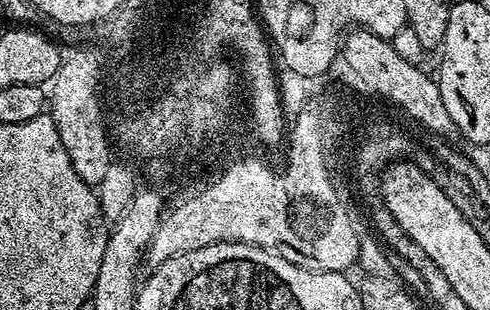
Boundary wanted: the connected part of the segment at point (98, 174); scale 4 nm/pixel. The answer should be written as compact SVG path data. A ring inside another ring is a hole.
M83 47L61 60L55 77L50 82L50 119L58 127L62 147L70 155L74 169L88 185L99 186L114 163L114 150L109 144L109 126L100 121L96 97L96 61ZM52 109L52 113L51 113Z

